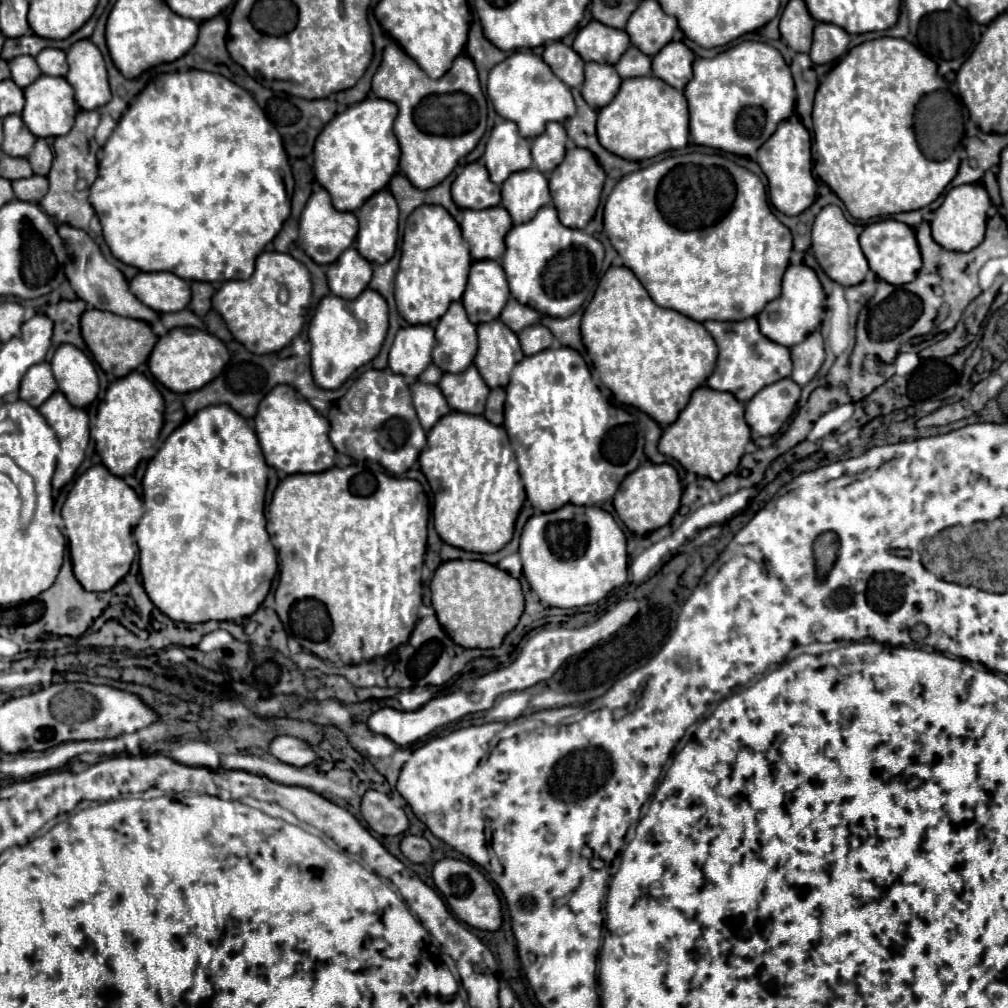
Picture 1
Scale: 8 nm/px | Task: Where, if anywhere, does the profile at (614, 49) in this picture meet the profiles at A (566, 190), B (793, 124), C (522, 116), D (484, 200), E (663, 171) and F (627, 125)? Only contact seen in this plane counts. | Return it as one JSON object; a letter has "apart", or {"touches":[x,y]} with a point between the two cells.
{"A":"apart","B":"apart","C":"apart","D":"apart","E":"apart","F":"apart"}

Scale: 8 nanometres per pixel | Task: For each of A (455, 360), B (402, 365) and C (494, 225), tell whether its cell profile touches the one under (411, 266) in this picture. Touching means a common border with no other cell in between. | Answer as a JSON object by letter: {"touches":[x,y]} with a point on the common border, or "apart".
{"A":{"touches":[445,311]},"B":{"touches":[422,323]},"C":{"touches":[466,241]}}

